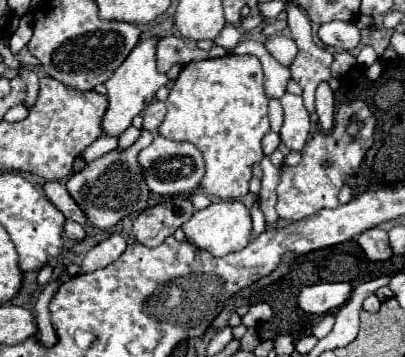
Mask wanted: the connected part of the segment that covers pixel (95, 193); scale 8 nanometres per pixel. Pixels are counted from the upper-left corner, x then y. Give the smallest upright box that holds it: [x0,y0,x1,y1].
[65,131,153,229]

